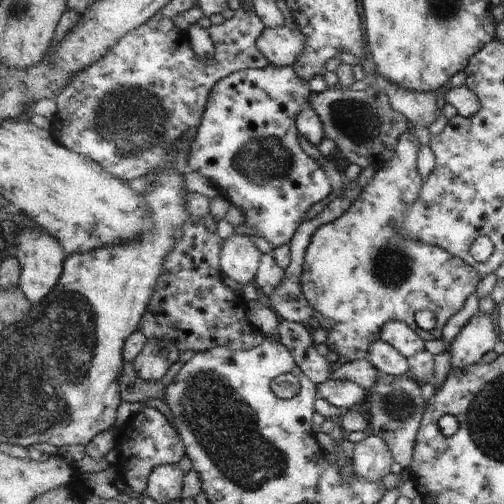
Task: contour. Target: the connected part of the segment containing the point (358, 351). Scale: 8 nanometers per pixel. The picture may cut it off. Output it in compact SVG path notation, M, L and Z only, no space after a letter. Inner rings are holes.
M413 130L404 132L394 148L394 155L387 162L380 163L373 182L362 189L353 208L315 233L303 265L301 284L304 298L314 310L336 322L329 329L326 346L349 361L367 359L371 344L381 339L383 326L391 321L404 322L424 341L443 338L443 330L449 319L463 310L465 302L477 292L483 279L466 260L453 256L440 246L401 236L394 227L395 220L399 220L399 216L419 200L424 186L424 178L417 168L422 145ZM421 310L429 310L435 316L436 325L430 331L421 330L415 322L415 314Z

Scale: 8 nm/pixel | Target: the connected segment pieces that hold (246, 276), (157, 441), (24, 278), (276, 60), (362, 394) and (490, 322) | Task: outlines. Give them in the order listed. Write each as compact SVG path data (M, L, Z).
M234 232L223 240L220 260L222 272L239 284L247 284L256 280L262 263L263 253L250 237Z
M142 404L138 412L130 415L125 425L117 433L117 448L119 464L114 466L134 494L144 494L149 486L149 477L154 468L163 465L176 465L186 455L183 439L172 422L165 418L159 410Z
M18 228L15 256L20 260L20 288L32 303L38 303L45 300L62 279L67 254L61 242L42 228Z
M296 22L295 25L293 30L287 26L281 26L281 28L266 27L257 40L257 48L261 50L263 56L279 68L283 68L283 66L293 67L299 58L306 54L307 36Z
M327 380L317 388L322 399L342 411L358 408L368 397L368 391L348 380Z
M479 312L477 316L469 320L469 324L461 330L461 334L455 338L451 345L452 368L467 368L471 364L481 362L481 358L495 351L499 338L495 315L487 316Z

